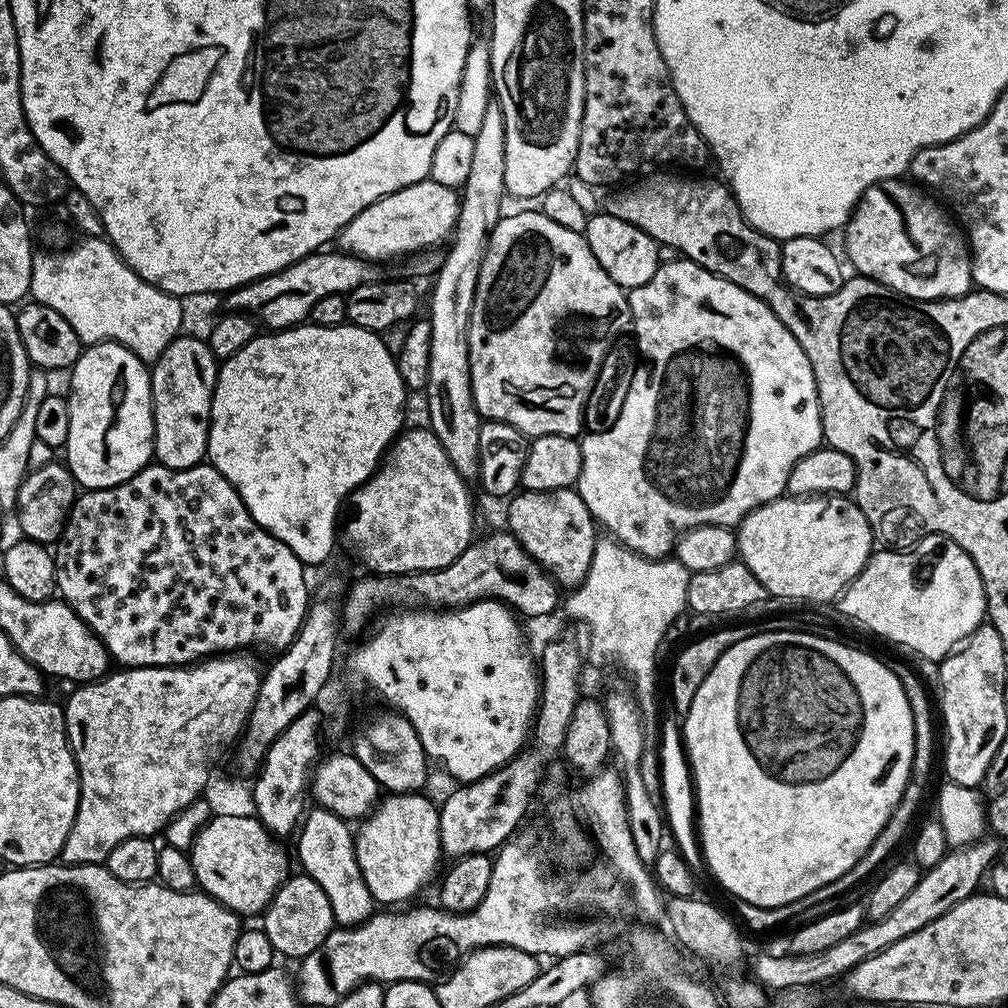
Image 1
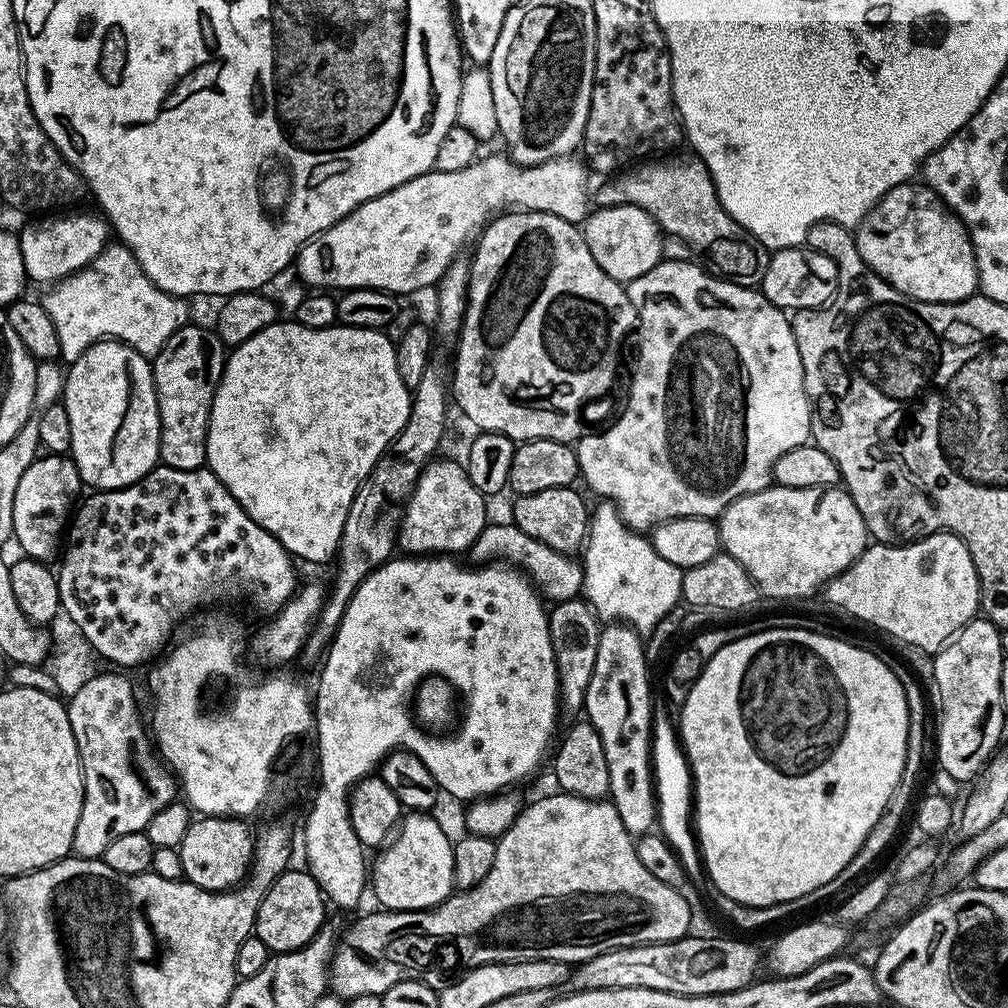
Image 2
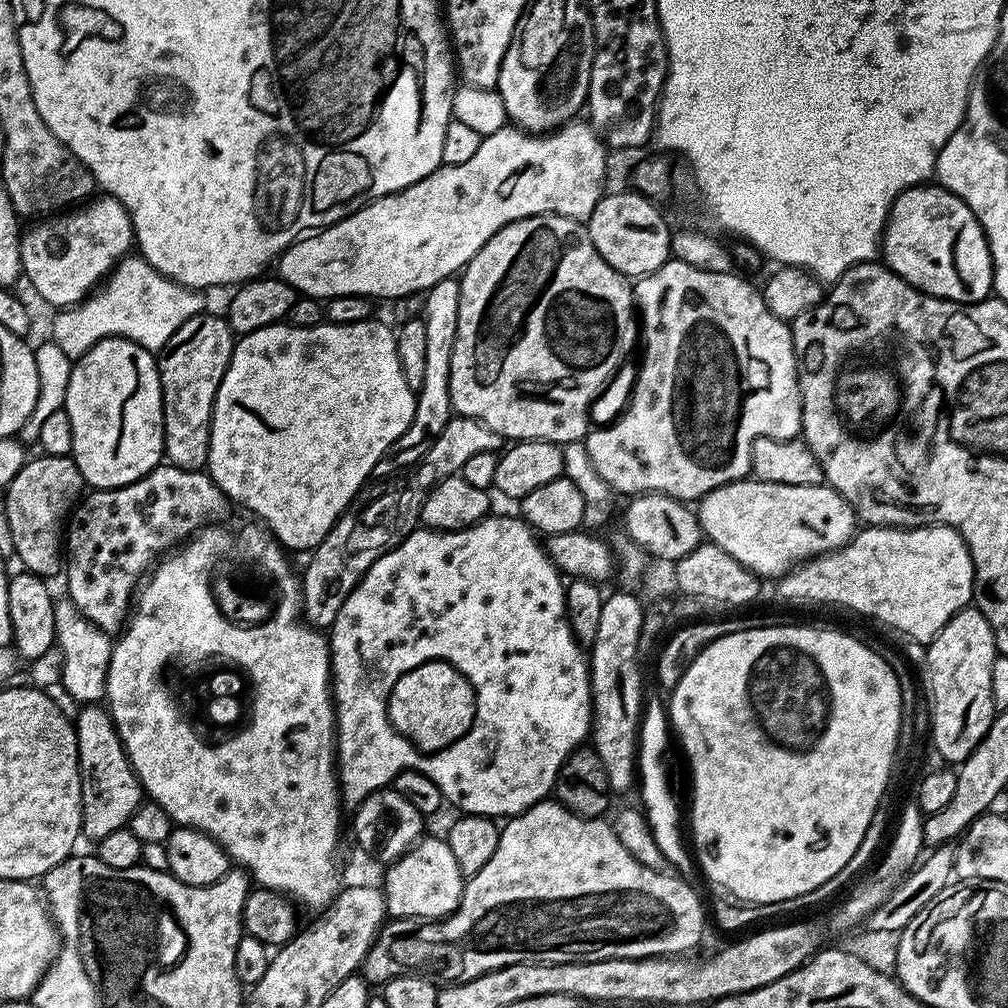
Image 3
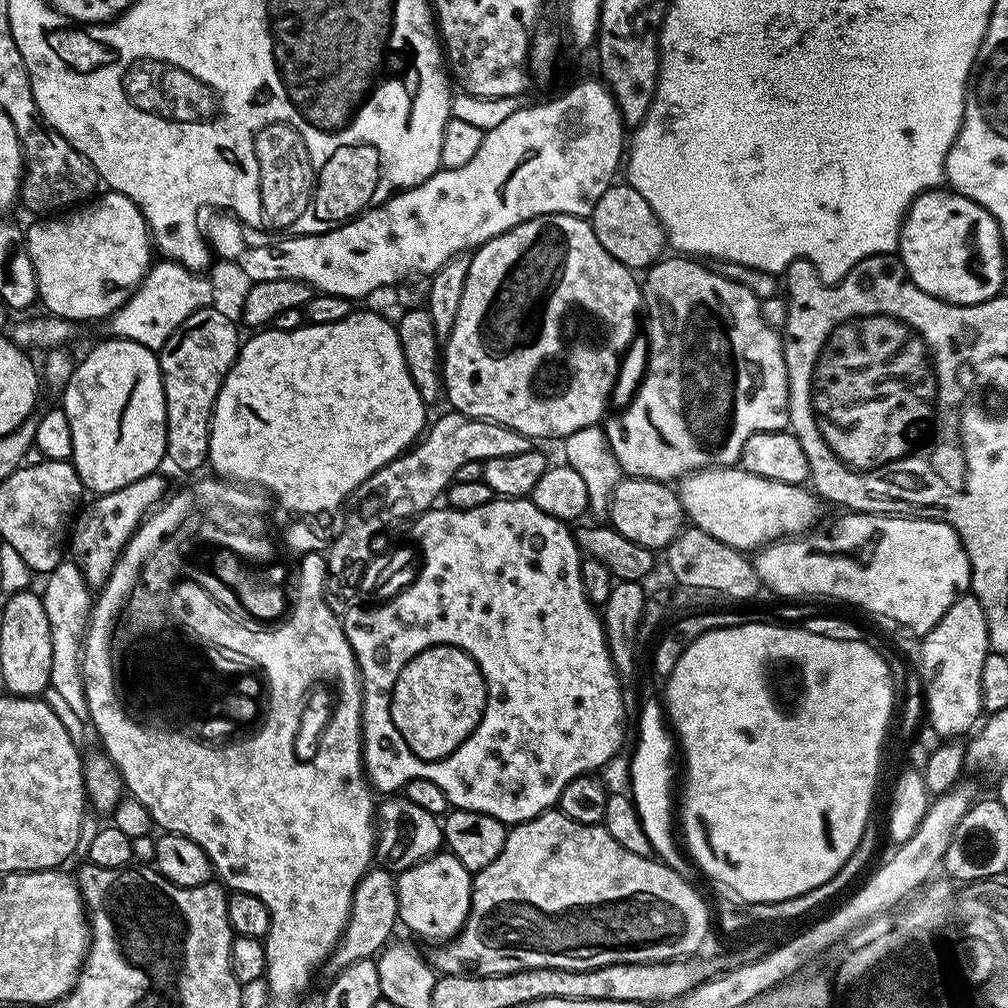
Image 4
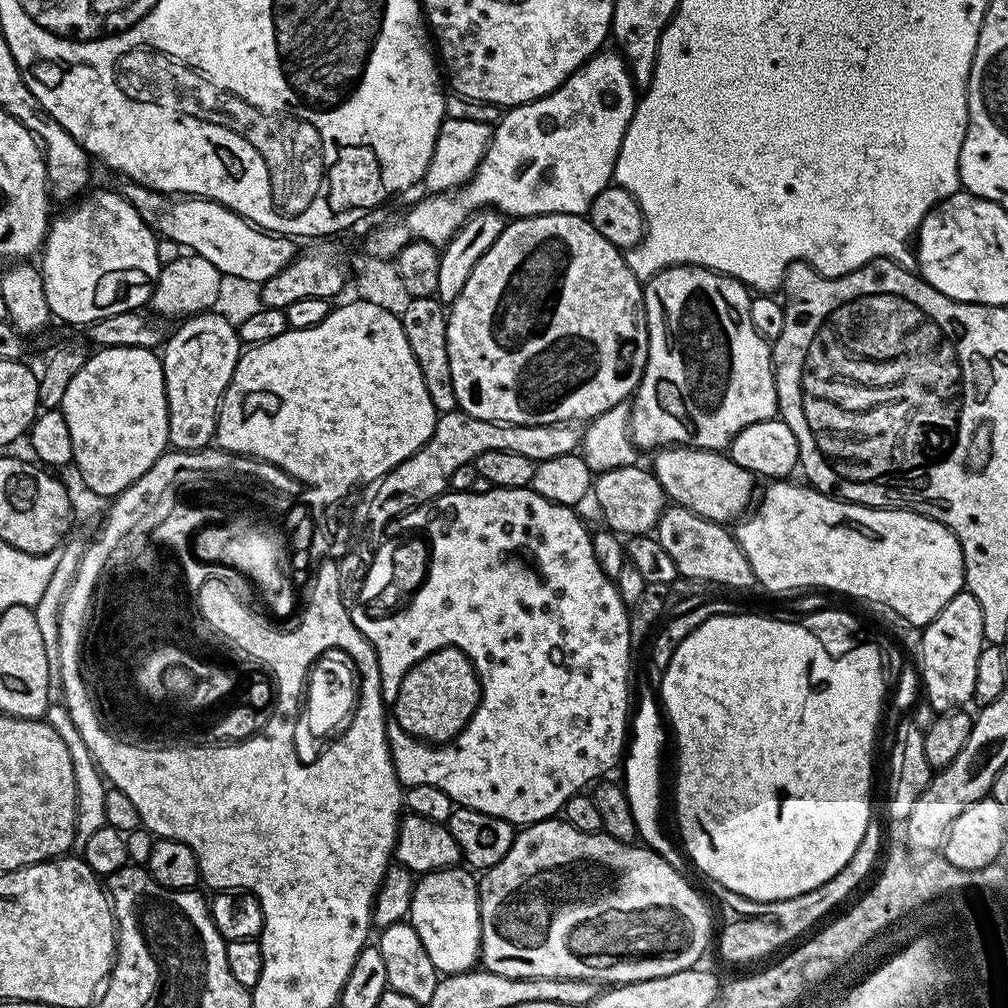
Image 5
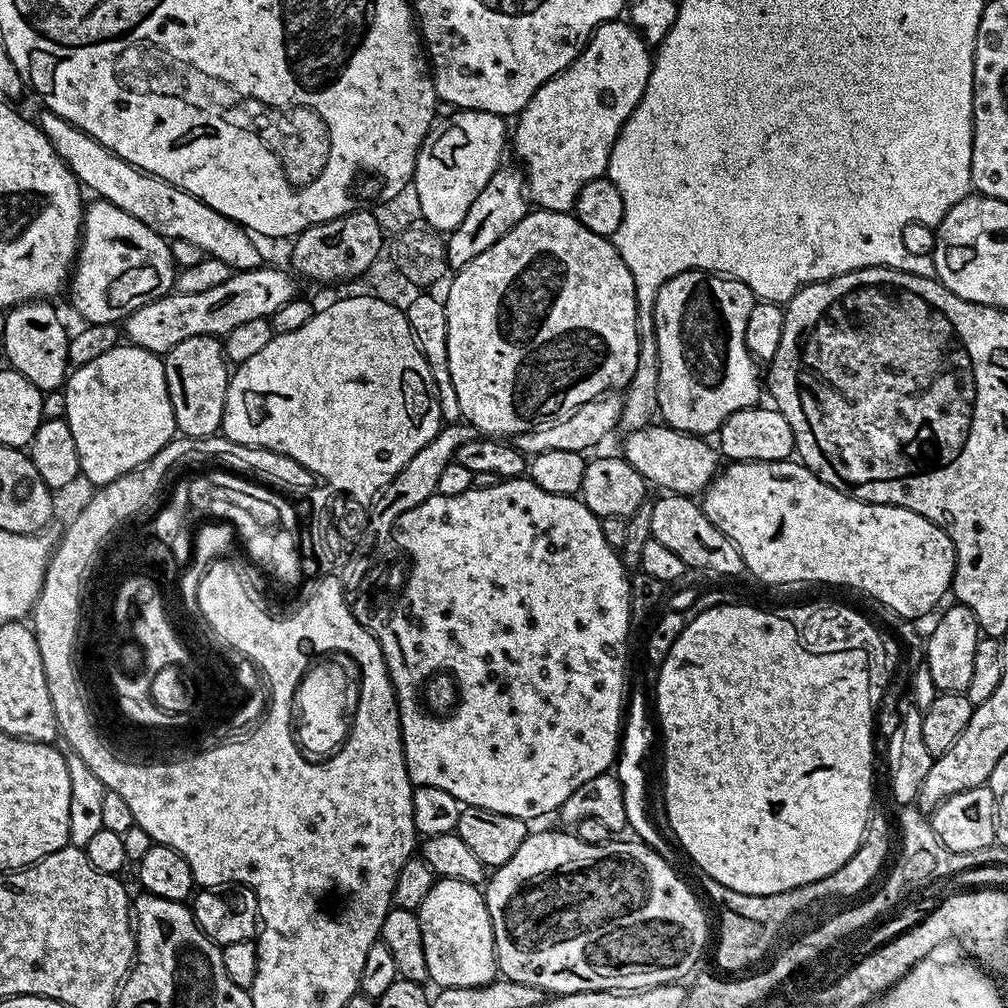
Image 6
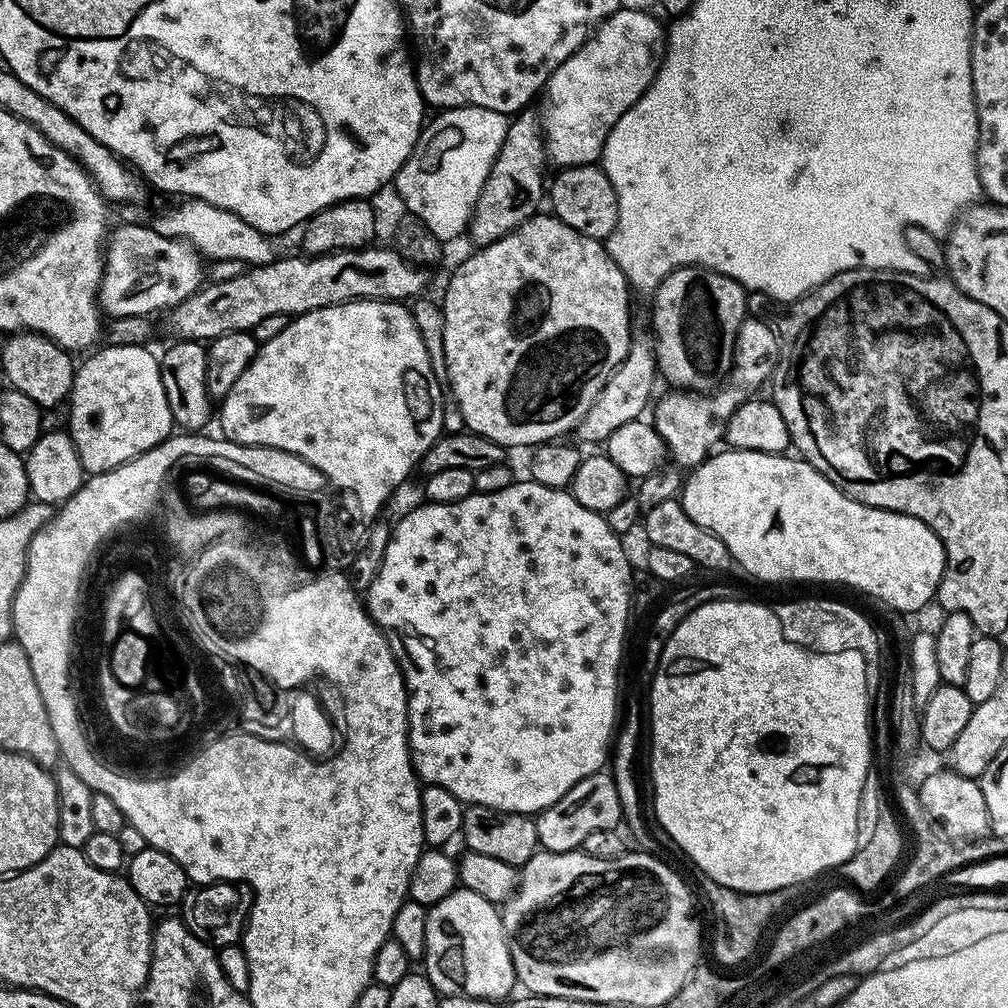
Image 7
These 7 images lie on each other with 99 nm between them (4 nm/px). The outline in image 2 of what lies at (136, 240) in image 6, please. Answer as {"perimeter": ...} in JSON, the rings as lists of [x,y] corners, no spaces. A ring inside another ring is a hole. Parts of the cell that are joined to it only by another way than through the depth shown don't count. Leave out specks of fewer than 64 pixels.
{"perimeter":[[[64,214],[62,218],[46,216],[35,219],[38,221],[28,223],[19,231],[23,265],[31,281],[52,284],[91,265],[93,258],[107,247],[110,238],[107,221],[94,214]]]}

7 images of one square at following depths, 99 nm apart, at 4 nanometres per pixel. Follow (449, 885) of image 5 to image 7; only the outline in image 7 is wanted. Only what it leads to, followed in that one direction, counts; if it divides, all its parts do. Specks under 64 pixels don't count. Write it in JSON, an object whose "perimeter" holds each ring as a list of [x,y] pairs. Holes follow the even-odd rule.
{"perimeter":[[[463,886],[428,908],[422,967],[437,993],[483,996],[493,1002],[513,995],[512,987],[517,987],[518,981],[500,914],[501,909],[492,901]]]}

